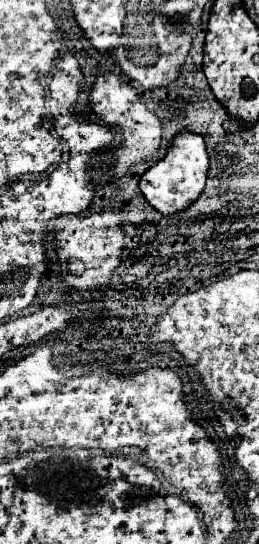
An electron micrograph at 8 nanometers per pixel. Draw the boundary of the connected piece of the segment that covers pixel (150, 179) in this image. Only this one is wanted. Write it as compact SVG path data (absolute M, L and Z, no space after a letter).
M181 131L173 137L171 145L167 147L167 153L161 161L157 161L153 167L149 167L141 179L139 179L139 189L145 195L145 199L163 215L173 215L185 207L189 207L199 193L205 187L207 179L207 169L209 169L209 157L205 151L205 141L199 133L189 133Z

